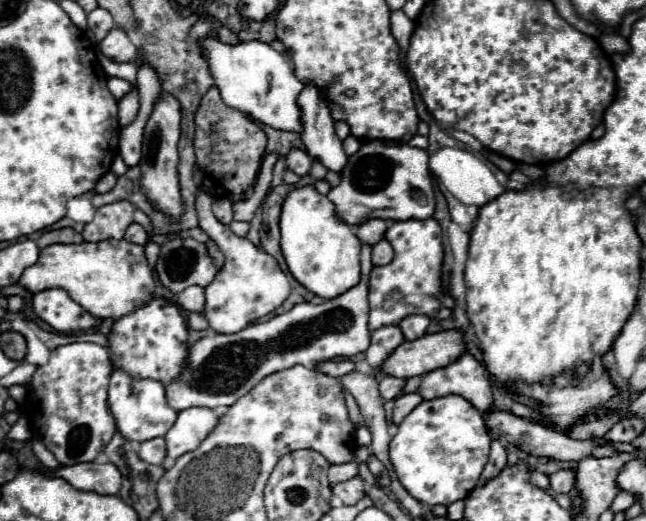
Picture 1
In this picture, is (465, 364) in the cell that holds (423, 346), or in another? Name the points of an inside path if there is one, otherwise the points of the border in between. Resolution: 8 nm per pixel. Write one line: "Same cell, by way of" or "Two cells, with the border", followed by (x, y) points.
Two cells, with the border (422, 376), (434, 369), (439, 369), (453, 363), (461, 355), (461, 352), (466, 350)

